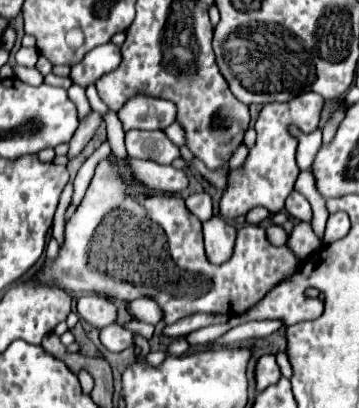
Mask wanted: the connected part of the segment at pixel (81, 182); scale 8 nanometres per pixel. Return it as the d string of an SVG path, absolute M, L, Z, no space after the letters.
M103 142L103 144L85 160L85 164L79 168L77 178L75 178L75 182L73 182L73 200L71 200L71 204L69 204L69 208L67 208L65 223L75 214L77 206L81 204L81 200L83 200L83 196L85 196L89 184L91 184L91 178L93 178L93 172L95 172L95 168L97 168L97 164L99 164L103 158L107 158L109 154L111 154L109 142Z

